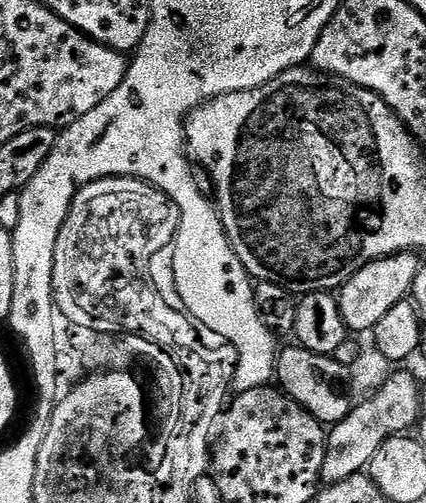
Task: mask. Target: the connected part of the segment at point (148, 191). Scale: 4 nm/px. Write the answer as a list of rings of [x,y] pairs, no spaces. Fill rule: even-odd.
[[[106,181],[98,185],[83,185],[74,196],[69,213],[57,235],[53,257],[54,303],[59,314],[69,320],[69,324],[83,325],[106,333],[110,329],[146,329],[146,333],[164,333],[178,329],[186,331],[192,325],[196,314],[190,311],[185,297],[178,287],[177,255],[174,259],[154,259],[160,255],[162,247],[176,243],[180,236],[180,207],[164,191],[146,181],[132,183],[132,193],[128,193],[126,183],[130,181]]]

